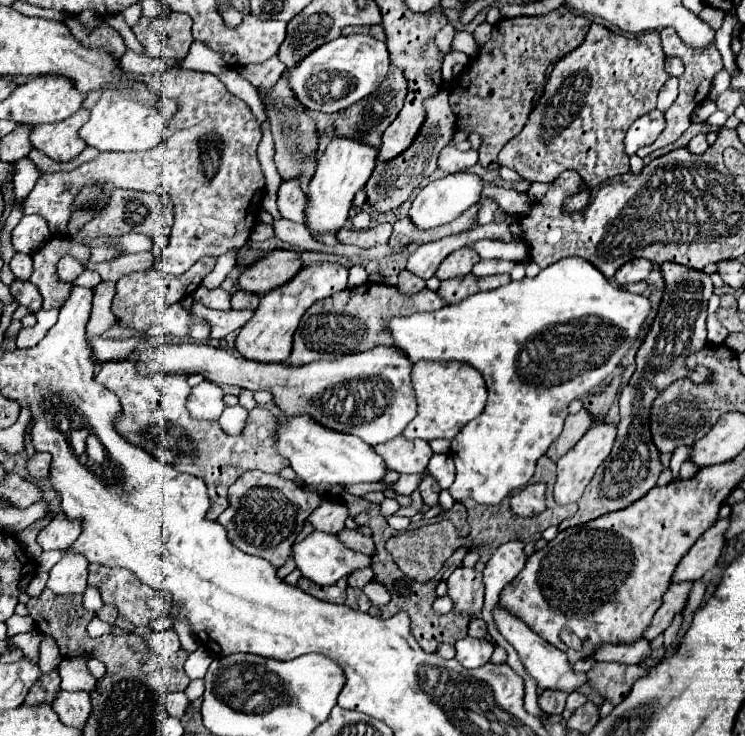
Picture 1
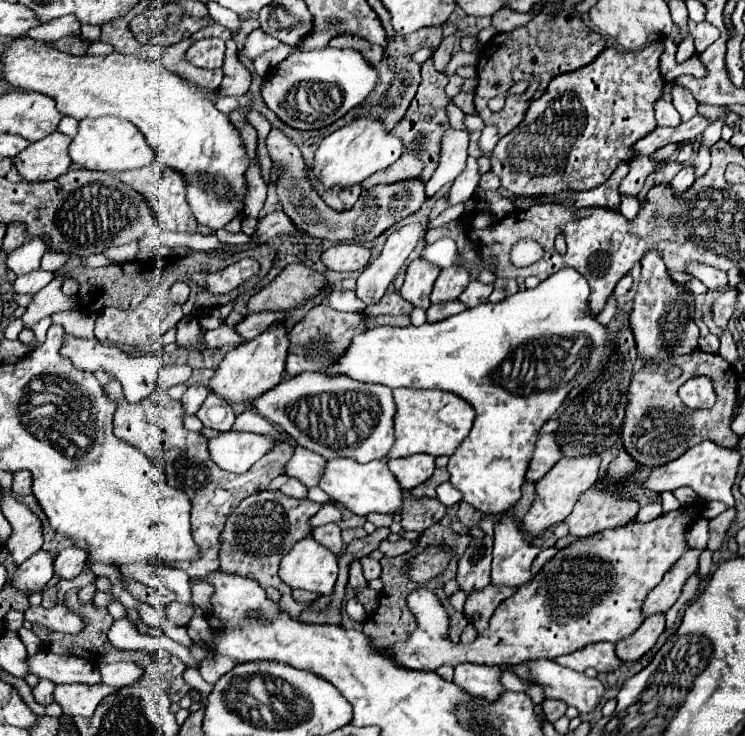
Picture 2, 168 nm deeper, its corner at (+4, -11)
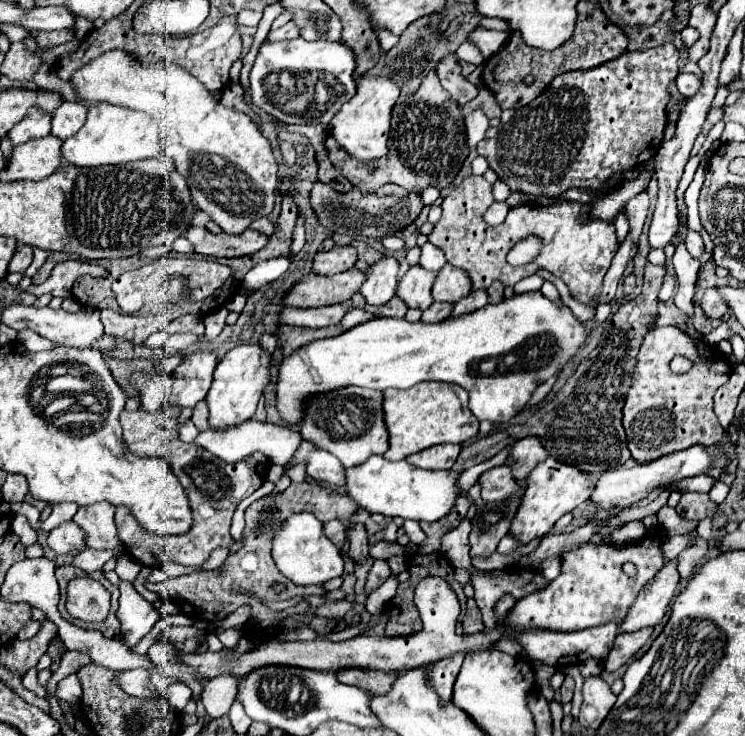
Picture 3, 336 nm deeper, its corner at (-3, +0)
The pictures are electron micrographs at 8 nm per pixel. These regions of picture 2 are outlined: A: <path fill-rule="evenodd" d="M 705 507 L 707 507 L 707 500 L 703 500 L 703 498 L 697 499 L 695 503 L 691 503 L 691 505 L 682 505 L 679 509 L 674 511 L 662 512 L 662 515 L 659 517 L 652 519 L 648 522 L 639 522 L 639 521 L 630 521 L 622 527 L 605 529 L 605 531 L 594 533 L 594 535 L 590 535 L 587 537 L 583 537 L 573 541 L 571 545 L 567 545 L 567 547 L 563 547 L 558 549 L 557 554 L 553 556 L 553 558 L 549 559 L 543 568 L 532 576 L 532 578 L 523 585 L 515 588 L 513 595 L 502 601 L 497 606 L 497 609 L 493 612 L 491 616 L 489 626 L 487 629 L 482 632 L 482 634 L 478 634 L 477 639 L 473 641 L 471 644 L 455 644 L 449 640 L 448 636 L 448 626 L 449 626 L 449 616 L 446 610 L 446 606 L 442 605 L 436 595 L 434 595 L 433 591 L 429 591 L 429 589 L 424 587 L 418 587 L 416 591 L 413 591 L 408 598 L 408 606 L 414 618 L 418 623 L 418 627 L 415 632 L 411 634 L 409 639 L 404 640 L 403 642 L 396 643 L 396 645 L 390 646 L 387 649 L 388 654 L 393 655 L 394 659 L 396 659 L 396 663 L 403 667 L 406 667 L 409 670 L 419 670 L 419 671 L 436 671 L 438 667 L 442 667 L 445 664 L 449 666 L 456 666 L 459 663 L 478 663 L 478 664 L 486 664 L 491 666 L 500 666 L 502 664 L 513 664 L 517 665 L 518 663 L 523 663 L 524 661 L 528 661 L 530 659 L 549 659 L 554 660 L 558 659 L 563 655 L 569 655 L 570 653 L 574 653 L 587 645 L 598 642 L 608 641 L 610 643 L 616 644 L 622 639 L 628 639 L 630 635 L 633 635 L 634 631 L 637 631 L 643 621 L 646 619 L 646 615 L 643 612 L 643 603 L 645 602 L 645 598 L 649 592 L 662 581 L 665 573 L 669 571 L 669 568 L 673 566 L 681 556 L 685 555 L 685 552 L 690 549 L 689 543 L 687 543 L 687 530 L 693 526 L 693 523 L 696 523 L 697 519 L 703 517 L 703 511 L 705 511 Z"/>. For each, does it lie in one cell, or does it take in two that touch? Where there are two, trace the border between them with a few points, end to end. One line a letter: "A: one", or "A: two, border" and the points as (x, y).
A: one

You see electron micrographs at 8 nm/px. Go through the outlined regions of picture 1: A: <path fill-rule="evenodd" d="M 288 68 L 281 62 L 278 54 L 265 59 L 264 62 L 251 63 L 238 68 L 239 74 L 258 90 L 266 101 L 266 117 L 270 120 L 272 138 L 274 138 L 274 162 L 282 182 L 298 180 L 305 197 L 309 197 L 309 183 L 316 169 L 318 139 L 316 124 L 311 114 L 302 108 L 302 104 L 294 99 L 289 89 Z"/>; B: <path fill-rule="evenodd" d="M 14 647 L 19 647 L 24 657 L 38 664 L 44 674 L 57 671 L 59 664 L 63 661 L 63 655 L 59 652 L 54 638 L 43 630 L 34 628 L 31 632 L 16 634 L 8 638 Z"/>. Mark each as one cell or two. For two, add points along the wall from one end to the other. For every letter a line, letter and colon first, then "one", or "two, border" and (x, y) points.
A: two, border (286, 73), (280, 77), (264, 96)
B: two, border (44, 633), (38, 644), (38, 664)

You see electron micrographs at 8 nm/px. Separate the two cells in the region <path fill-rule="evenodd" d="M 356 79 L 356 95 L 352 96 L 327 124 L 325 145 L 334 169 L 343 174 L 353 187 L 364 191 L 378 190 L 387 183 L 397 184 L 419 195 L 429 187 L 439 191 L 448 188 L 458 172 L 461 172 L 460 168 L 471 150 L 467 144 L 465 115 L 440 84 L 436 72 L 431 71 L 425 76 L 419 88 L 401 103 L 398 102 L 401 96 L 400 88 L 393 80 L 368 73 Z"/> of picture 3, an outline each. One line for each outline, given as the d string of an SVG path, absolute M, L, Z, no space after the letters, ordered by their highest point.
M431 71L421 80L419 88L411 95L405 97L401 103L396 103L393 107L391 127L388 140L388 152L381 160L361 162L353 159L348 152L345 152L332 136L327 135L325 145L328 151L328 158L334 169L337 169L345 176L353 187L364 191L375 191L380 187L384 187L387 183L397 184L410 192L421 195L426 188L434 187L440 190L448 188L452 184L452 180L461 172L464 160L471 151L468 149L467 132L465 132L465 115L461 111L461 107L452 100L448 91L444 89L438 75L435 71Z
M364 73L356 79L356 95L352 96L327 124L327 133L355 160L361 162L381 160L388 152L393 107L398 103L401 91L393 80L385 77Z

